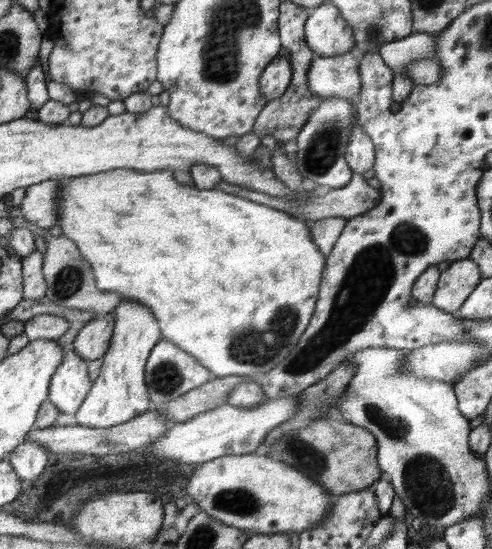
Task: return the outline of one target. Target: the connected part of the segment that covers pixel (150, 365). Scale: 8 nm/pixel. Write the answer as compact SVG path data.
M160 340L153 349L151 349L149 358L145 367L145 385L149 393L149 409L157 411L163 404L169 403L183 394L191 392L193 389L201 387L207 381L213 378L207 367L199 365L195 357L185 353L179 346L171 341Z

